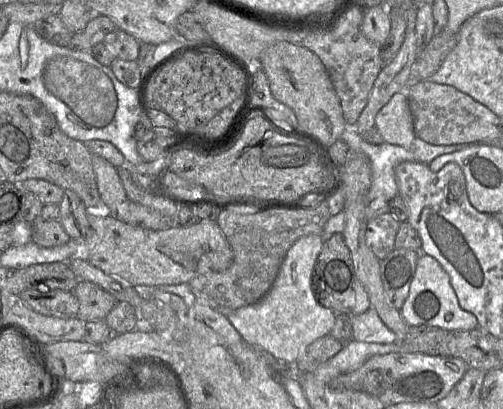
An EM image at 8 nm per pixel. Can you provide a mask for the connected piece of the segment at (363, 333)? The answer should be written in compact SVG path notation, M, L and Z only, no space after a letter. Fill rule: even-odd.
M370 306L359 315L352 314L353 339L369 343L395 343L397 336L382 321L377 310Z

